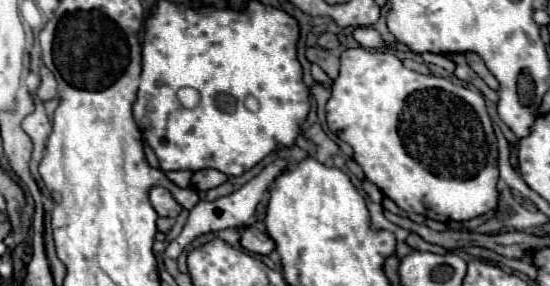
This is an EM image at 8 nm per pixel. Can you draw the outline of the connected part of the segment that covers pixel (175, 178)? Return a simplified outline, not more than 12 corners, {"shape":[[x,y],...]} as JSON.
{"shape":[[164,172],[180,188],[188,188],[192,172]]}

